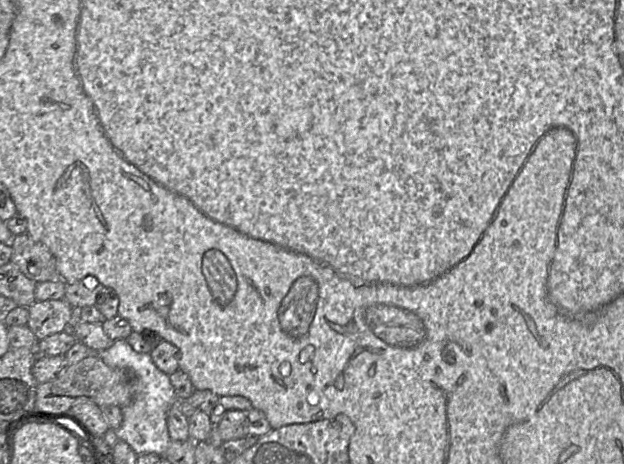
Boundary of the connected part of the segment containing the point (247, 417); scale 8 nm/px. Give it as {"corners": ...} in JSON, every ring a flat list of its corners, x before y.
{"corners":[[258,409,228,410,220,419,217,430,223,441,243,438,247,435,262,436,272,428,264,413]]}

